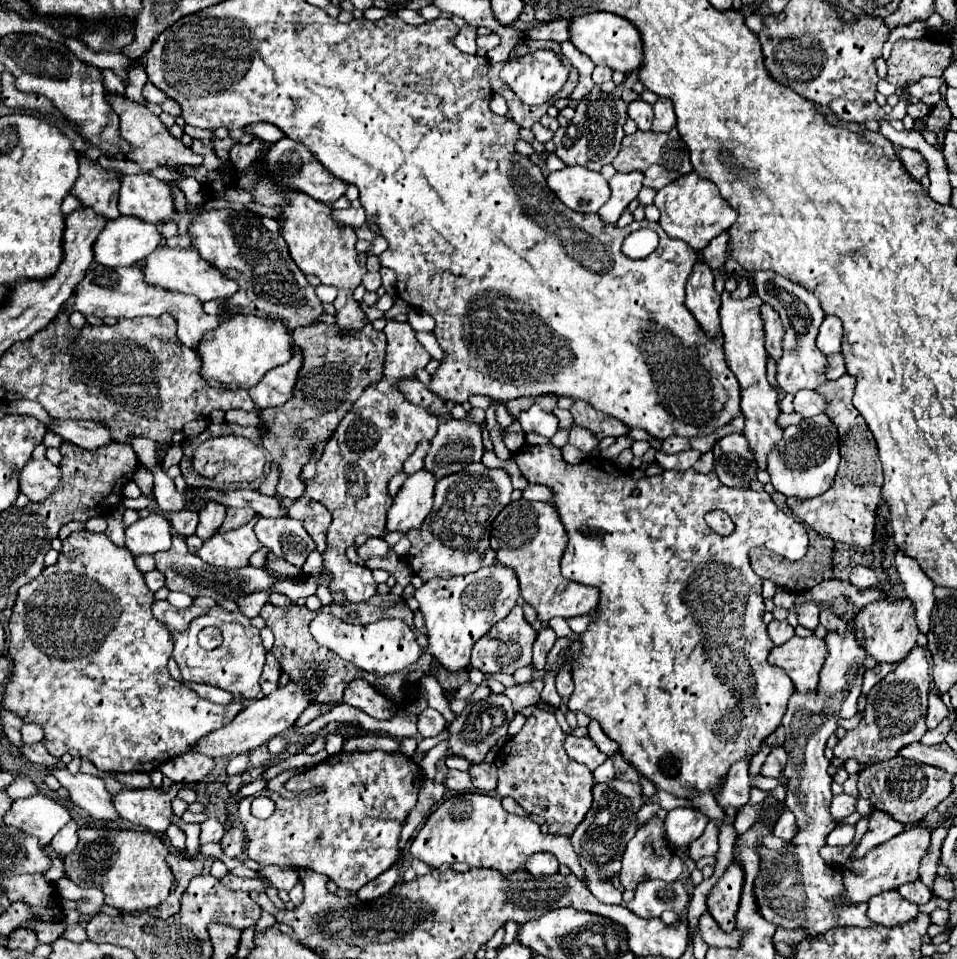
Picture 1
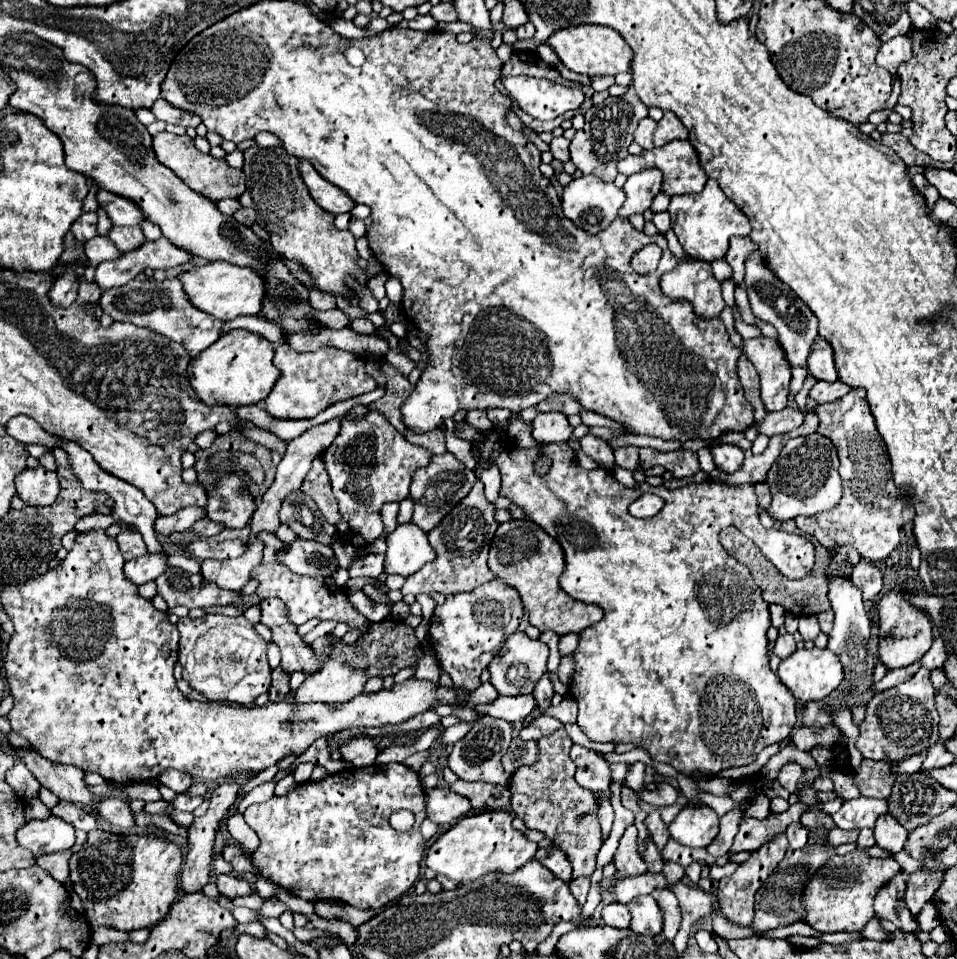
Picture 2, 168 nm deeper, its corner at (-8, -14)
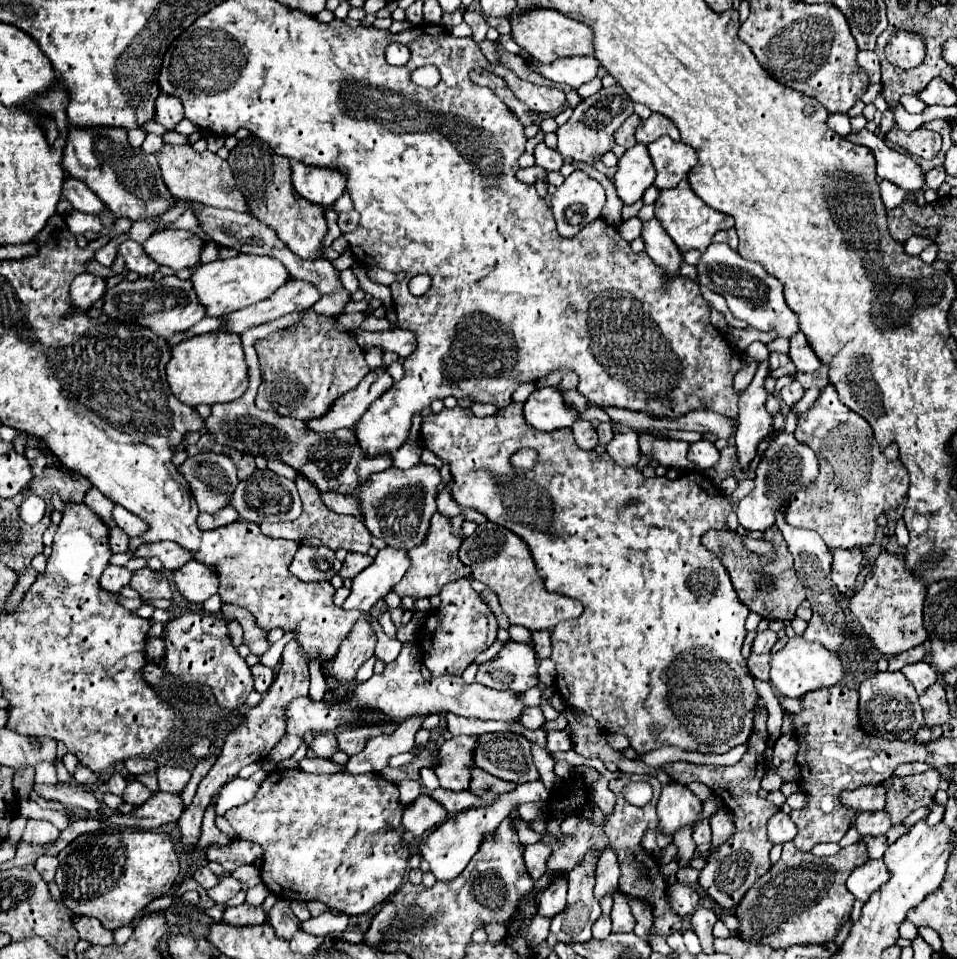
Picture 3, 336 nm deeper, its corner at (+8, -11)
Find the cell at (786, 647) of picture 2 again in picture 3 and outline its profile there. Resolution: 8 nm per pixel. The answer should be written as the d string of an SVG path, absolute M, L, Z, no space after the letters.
M766 629L766 631L762 631L762 633L756 635L754 645L752 645L752 651L758 653L758 655L762 655L762 653L770 653L772 647L774 647L774 643L776 643L776 639L778 639L776 633L770 631L770 629Z

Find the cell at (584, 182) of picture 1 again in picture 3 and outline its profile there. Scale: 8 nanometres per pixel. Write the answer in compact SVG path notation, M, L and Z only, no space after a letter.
M574 171L552 195L552 213L558 223L558 233L576 237L588 223L600 217L604 203L604 187L584 171Z

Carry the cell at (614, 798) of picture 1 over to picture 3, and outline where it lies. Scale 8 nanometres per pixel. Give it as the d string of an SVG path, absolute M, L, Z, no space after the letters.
M600 915L596 921L594 921L594 925L592 925L592 935L596 937L596 939L604 939L604 937L608 937L610 935L610 915Z

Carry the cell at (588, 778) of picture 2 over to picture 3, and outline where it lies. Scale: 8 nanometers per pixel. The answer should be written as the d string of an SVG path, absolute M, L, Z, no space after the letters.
M548 731L548 751L558 753L558 751L570 751L572 741L566 735L566 731Z

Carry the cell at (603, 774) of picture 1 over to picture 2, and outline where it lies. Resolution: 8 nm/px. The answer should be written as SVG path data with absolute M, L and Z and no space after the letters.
M604 800L598 808L598 824L600 824L600 830L602 830L602 840L606 840L610 836L610 830L612 830L612 820L614 820L614 814L612 814L612 806L608 800Z

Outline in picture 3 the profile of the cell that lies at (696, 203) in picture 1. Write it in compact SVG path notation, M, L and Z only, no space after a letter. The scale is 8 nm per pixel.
M680 181L680 185L676 189L664 189L660 191L660 197L655 202L655 217L662 223L664 231L672 237L672 241L676 243L676 247L686 253L692 249L698 249L700 253L704 253L708 249L708 245L712 243L712 237L718 229L730 229L734 227L734 219L726 213L720 213L716 209L710 209L710 205L706 205L692 189L688 181Z

